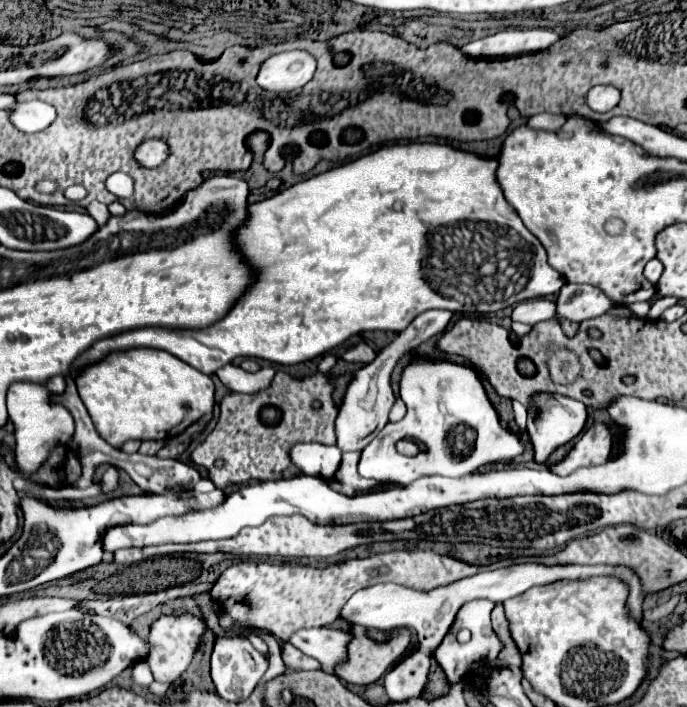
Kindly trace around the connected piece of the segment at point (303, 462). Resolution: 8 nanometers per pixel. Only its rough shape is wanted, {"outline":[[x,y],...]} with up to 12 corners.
{"outline":[[296,443],[290,459],[306,475],[332,479],[336,445]]}

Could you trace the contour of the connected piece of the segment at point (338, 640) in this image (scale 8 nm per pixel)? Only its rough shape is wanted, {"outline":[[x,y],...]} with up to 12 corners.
{"outline":[[320,627],[318,661],[326,673],[346,659],[352,633]]}

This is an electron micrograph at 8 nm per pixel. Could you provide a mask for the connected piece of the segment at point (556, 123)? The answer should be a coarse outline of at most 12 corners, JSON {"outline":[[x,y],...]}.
{"outline":[[542,113],[528,119],[536,131],[558,131],[564,115]]}

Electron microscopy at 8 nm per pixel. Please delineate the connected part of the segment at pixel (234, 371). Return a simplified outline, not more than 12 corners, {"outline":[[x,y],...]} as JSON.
{"outline":[[230,363],[216,371],[236,393],[258,393],[274,379],[274,369],[256,373]]}

